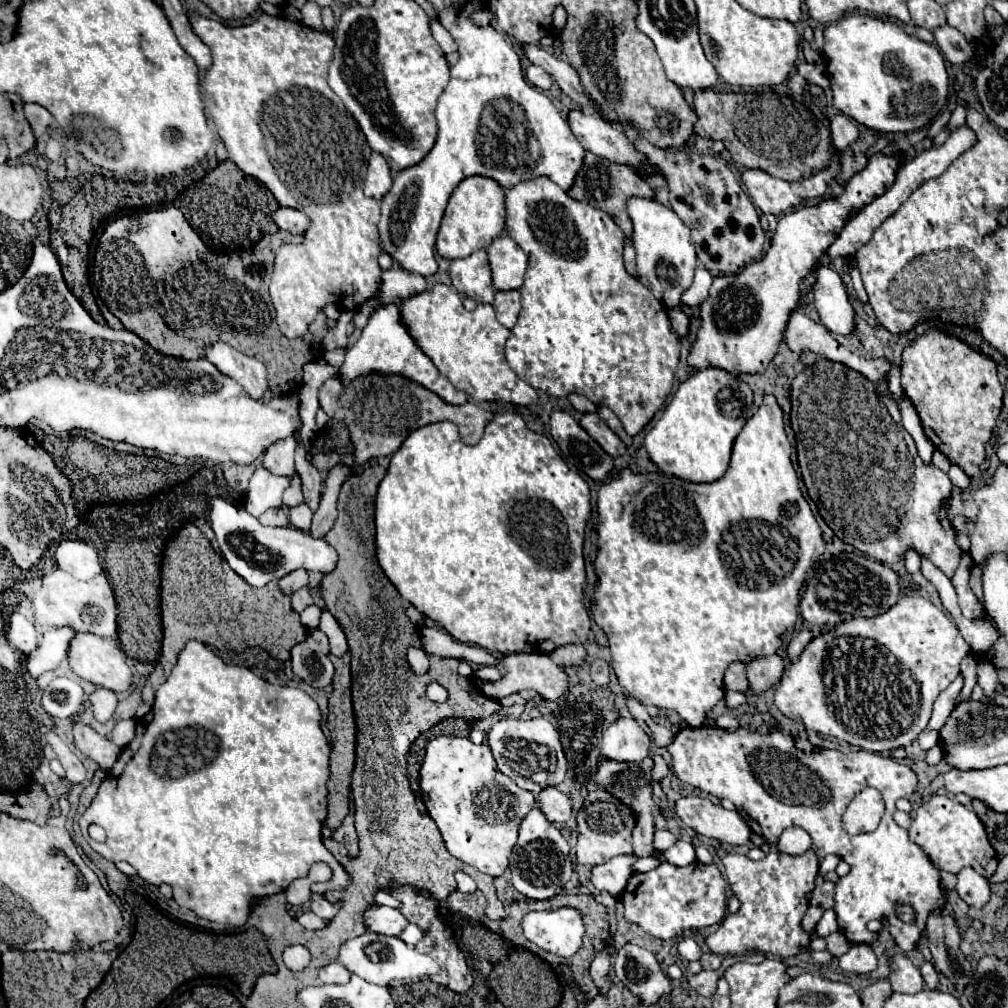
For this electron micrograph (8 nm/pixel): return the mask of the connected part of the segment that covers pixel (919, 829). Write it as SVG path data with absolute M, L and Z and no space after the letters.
M933 795L917 809L917 815L909 827L909 837L927 853L935 867L949 873L959 873L963 867L973 867L983 877L991 877L999 861L977 813L949 795Z

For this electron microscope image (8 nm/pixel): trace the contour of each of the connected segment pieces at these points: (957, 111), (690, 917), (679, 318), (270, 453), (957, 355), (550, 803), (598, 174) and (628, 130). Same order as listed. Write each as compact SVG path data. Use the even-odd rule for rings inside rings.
M957 105L957 107L953 109L953 113L951 113L951 119L949 119L949 123L947 123L947 129L949 129L949 131L955 131L955 129L963 127L963 123L965 123L965 107L963 107L963 105Z
M661 861L659 867L647 873L633 873L619 897L625 909L625 921L639 925L653 937L675 939L685 929L703 929L723 921L727 913L727 881L715 863L691 863L677 867Z
M669 311L669 321L671 321L671 327L675 329L675 333L679 337L685 337L687 335L687 329L689 329L689 321L687 321L687 315L681 313L681 311Z
M289 435L285 439L275 441L273 445L267 447L261 465L273 475L293 475L293 471L295 471L295 463L293 463L295 447L297 447L295 435Z
M929 329L921 337L917 337L911 347L903 349L901 387L917 409L929 441L941 453L945 453L951 463L959 465L969 477L975 477L979 473L979 465L985 459L985 445L991 439L991 431L1001 411L1003 387L997 379L997 365L989 357L963 345L959 339L947 333L939 333L937 329Z
M547 787L537 797L539 809L551 823L565 823L571 819L571 799L557 787Z
M587 153L585 159L583 159L583 165L575 177L575 183L573 187L569 189L569 195L573 199L579 199L583 203L589 203L601 211L607 211L615 223L621 227L621 231L631 237L631 221L627 219L627 207L625 207L625 201L631 197L631 195L639 195L639 197L653 197L653 191L649 187L649 183L645 181L645 177L641 177L635 169L631 169L629 165L617 165L609 159L603 159L599 155L593 155L593 153Z
M611 121L623 129L633 147L645 155L647 163L659 169L669 185L669 205L671 209L691 227L693 245L697 249L697 259L713 275L735 275L745 265L753 263L761 253L765 243L765 233L759 225L759 215L749 199L749 195L739 185L733 171L723 159L713 155L701 155L697 151L673 151L659 149L651 145L637 127L627 121Z

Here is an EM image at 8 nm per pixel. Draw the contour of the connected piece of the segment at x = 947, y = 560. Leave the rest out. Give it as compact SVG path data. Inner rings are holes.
M819 359L815 361L807 371L803 371L803 375L799 373L793 381L791 381L791 429L795 433L795 441L797 441L797 459L799 459L799 467L801 467L801 477L803 477L803 483L807 487L807 493L809 497L813 499L813 503L817 505L819 509L819 515L823 517L823 521L833 529L833 533L853 545L855 549L859 549L861 553L865 553L869 559L875 559L875 561L881 561L885 565L893 565L897 563L903 553L907 549L915 549L921 557L927 557L931 559L947 577L953 577L955 569L959 567L959 561L961 561L961 549L957 547L955 543L955 529L943 529L939 525L939 519L937 519L937 511L939 511L939 503L943 499L949 499L951 495L951 481L949 477L935 469L933 465L925 465L921 461L921 457L917 455L917 449L915 449L915 443L913 439L909 439L907 431L891 417L889 409L885 407L883 401L879 401L879 395L877 395L877 389L871 381L867 381L861 373L857 371L851 371L847 365L843 363L835 363L835 361L827 361L827 359Z

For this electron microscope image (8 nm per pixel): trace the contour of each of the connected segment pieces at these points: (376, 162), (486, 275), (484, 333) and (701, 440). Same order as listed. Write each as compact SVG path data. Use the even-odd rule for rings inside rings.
M373 153L369 159L369 171L365 177L365 189L363 189L365 195L381 201L383 195L391 189L391 183L393 181L391 181L387 161L379 153Z
M475 251L469 257L451 261L453 287L475 299L477 303L493 303L495 289L491 285L491 269L485 251Z
M439 283L431 291L419 293L415 297L409 297L407 301L403 301L403 321L407 323L411 335L415 335L415 341L419 343L423 353L427 357L431 357L435 367L439 367L439 371L457 389L465 391L467 395L471 395L479 401L505 401L505 403L513 403L513 405L533 405L537 401L537 391L529 383L521 381L517 377L517 373L505 361L503 347L505 347L505 341L509 339L511 331L495 319L495 311L491 305L477 305L475 311L467 311L461 303L457 291Z
M707 367L679 383L671 403L655 427L645 435L645 447L661 471L695 483L711 483L725 475L731 447L745 421L751 417L753 391L737 375Z

